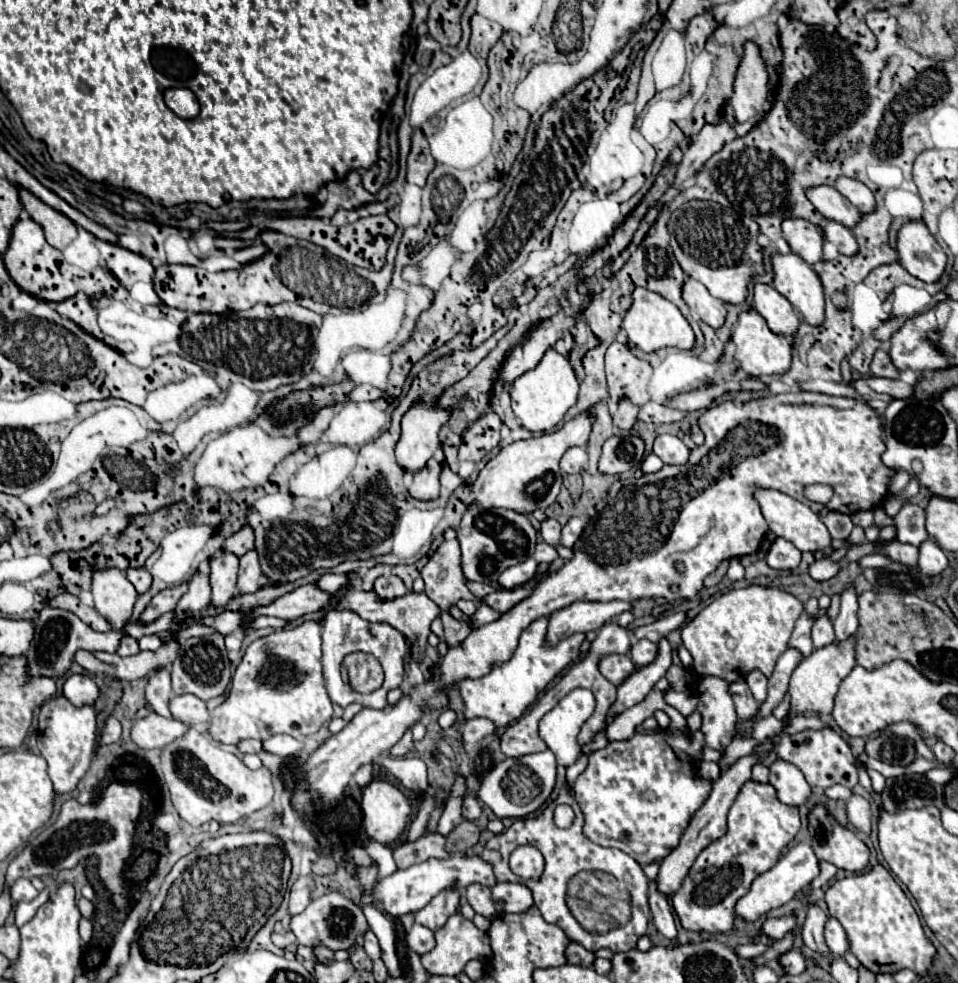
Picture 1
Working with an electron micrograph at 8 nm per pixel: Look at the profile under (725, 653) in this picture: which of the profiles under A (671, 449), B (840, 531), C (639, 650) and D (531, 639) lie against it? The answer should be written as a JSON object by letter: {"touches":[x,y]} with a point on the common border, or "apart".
{"A":"apart","B":"apart","C":"apart","D":"apart"}

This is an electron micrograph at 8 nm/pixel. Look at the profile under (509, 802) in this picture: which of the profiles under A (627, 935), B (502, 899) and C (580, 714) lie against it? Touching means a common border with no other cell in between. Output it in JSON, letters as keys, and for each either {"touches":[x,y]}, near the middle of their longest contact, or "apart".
{"A":{"touches":[521,817]},"B":"apart","C":{"touches":[553,754]}}

